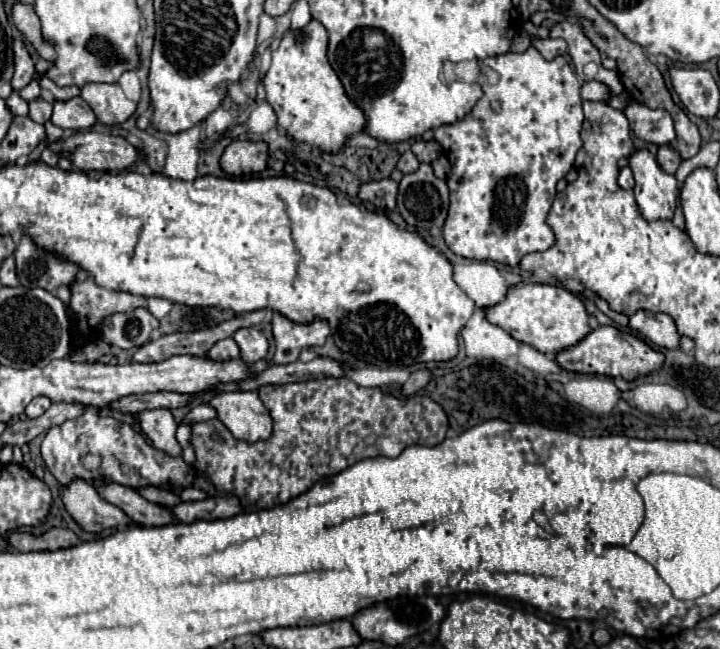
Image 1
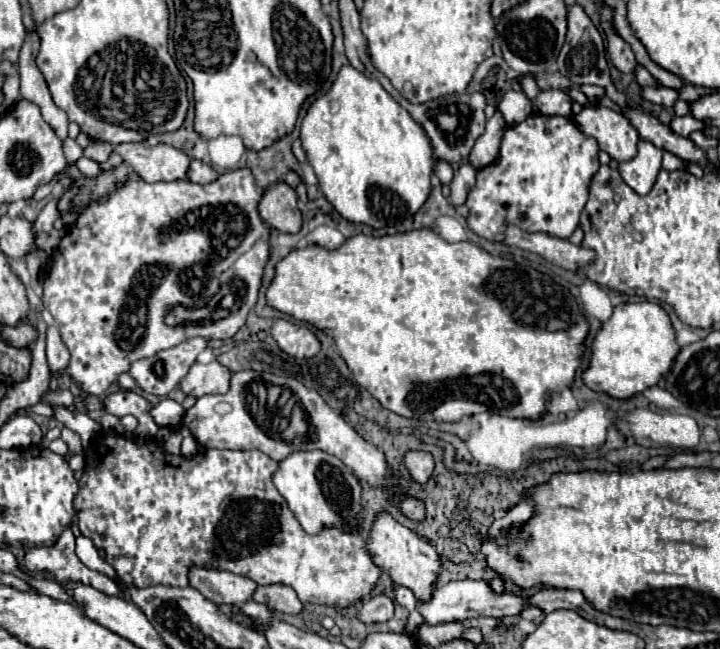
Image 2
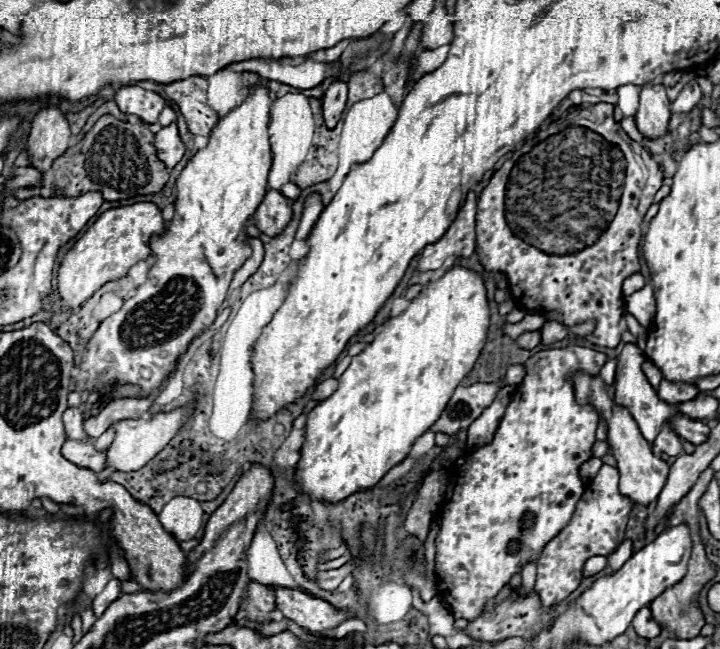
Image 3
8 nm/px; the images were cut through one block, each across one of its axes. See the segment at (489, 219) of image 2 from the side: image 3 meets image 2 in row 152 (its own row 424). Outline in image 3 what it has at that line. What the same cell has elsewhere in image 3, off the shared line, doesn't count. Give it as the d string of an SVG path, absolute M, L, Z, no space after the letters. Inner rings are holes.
M584 346L540 350L530 356L528 362L524 362L526 376L516 388L518 396L508 404L492 442L476 448L468 456L460 456L448 468L448 492L442 506L440 532L436 536L436 576L438 594L448 604L454 618L474 620L484 610L484 602L494 598L524 564L536 560L542 548L570 522L576 502L584 492L578 468L592 458L598 428L598 412L594 406L580 406L576 402L570 372L598 376L606 360L606 354Z

